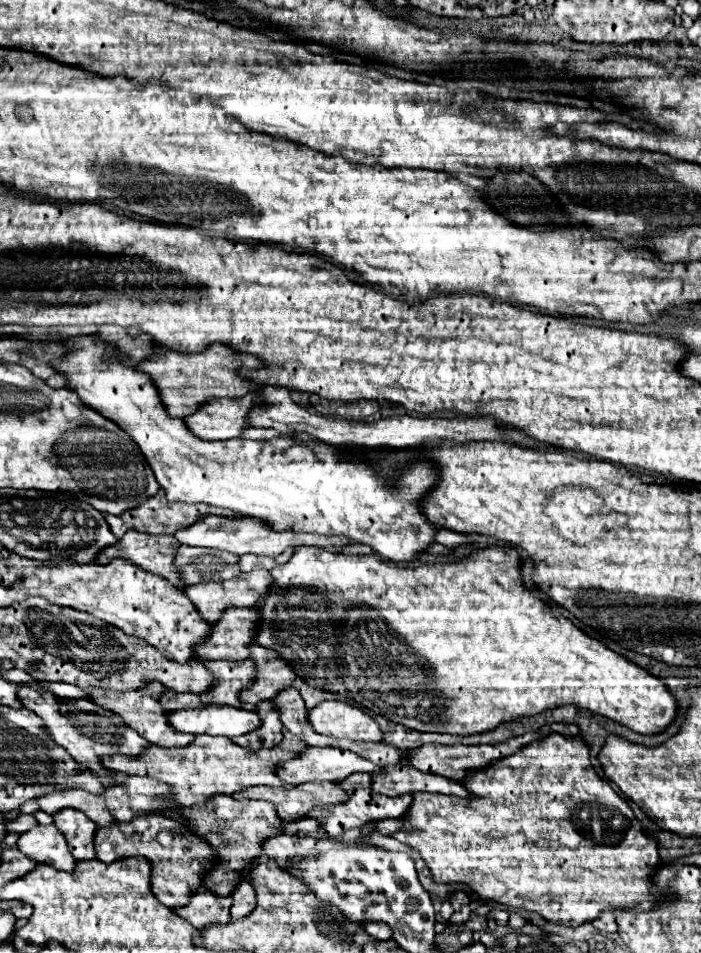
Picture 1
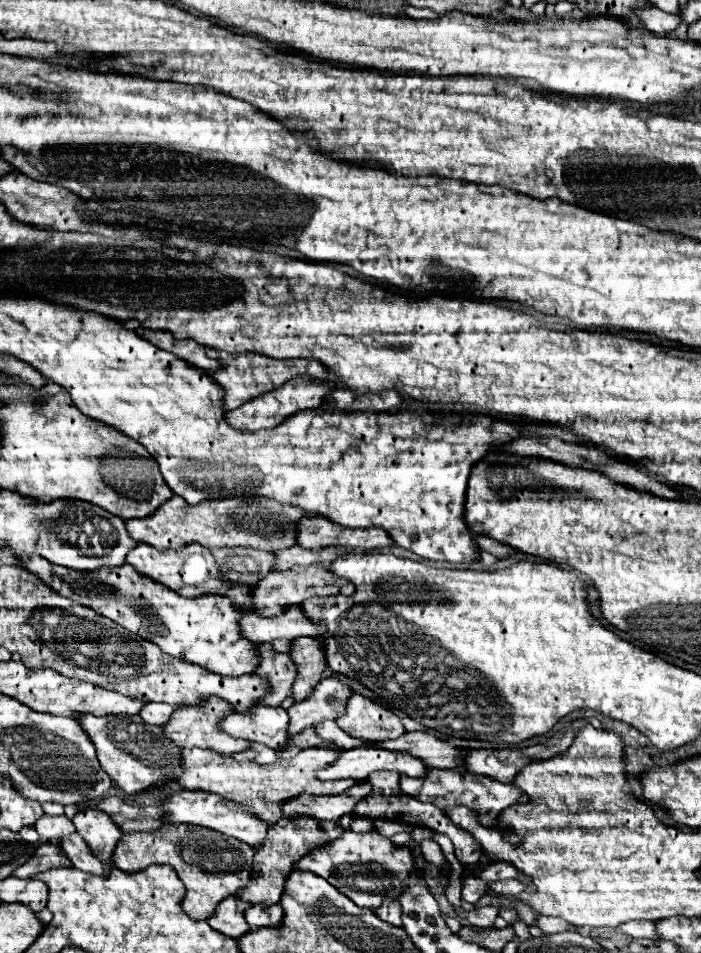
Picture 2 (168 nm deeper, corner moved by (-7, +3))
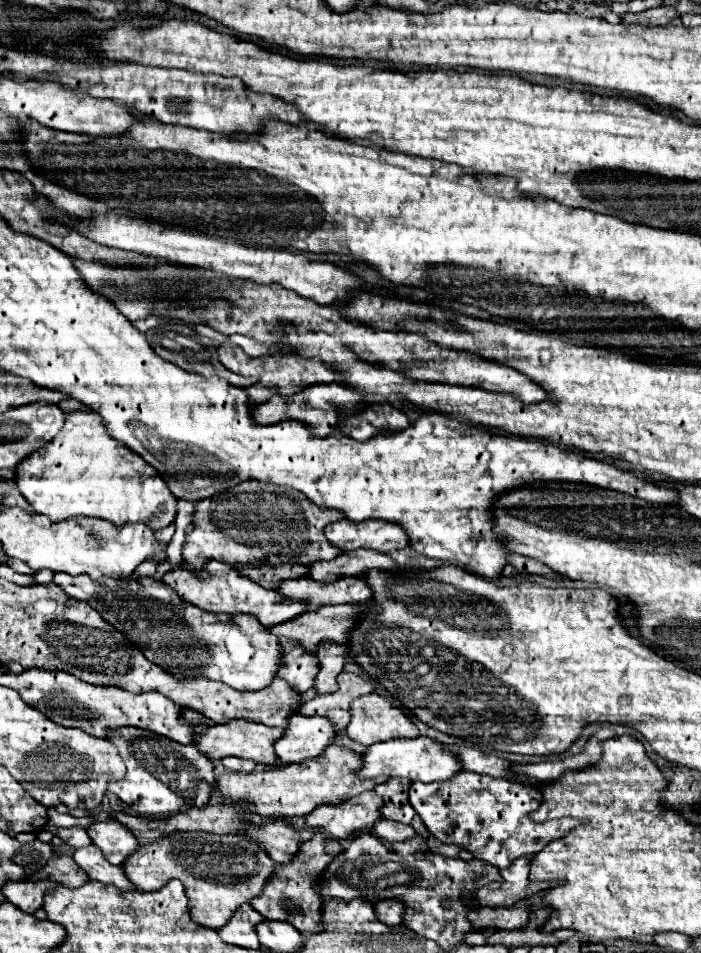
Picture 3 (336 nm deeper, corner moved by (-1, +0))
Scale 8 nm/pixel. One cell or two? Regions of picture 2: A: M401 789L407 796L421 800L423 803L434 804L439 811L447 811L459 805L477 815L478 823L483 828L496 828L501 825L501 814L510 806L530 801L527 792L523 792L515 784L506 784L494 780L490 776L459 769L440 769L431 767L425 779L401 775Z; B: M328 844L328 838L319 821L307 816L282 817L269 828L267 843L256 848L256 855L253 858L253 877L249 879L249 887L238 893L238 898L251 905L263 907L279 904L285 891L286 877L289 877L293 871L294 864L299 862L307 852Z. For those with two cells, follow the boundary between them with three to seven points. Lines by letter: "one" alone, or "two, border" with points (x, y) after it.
A: one
B: one

